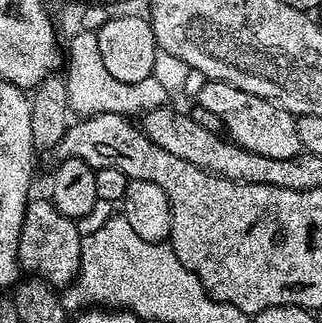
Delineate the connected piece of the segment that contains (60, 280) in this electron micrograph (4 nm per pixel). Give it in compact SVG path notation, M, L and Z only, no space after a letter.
M31 199L26 202L24 223L20 227L18 264L23 274L39 277L61 291L78 278L80 271L80 247L82 234L75 218L60 215L50 200Z

